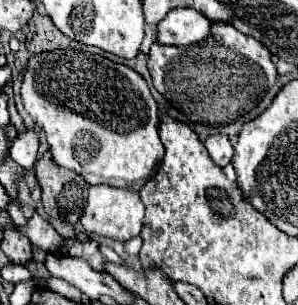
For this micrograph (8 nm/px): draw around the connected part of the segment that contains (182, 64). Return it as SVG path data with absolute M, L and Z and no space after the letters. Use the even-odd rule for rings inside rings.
M222 21L212 23L210 37L198 41L196 45L164 47L152 43L148 57L150 57L148 71L158 93L166 97L170 105L176 107L180 113L184 113L190 121L210 127L222 127L226 123L240 119L242 115L252 111L276 83L276 65L272 61L270 49L266 49L266 45L262 45L254 37L244 35L238 29L234 29L230 23L222 23Z

